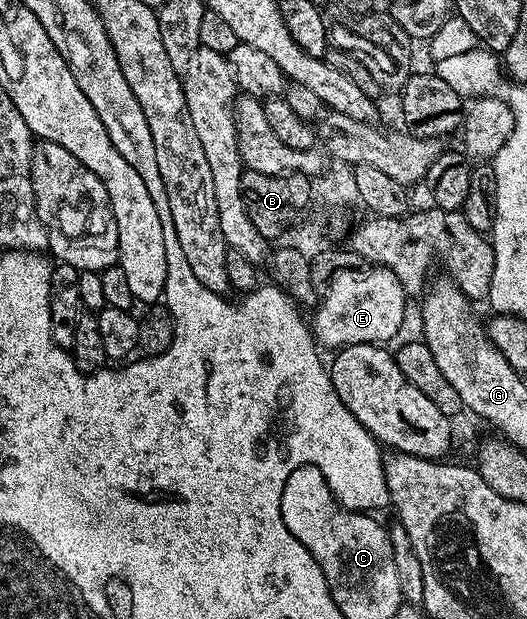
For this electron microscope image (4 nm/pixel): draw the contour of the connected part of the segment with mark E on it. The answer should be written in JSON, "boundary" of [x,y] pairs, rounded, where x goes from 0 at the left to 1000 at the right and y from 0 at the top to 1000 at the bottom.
{"boundary":[[[698,426],[693,435],[664,435],[632,444],[632,451],[620,459],[609,485],[596,501],[598,525],[594,519],[594,544],[615,565],[641,567],[653,557],[676,557],[677,554],[700,554],[715,557],[721,554],[742,554],[757,538],[765,517],[772,512],[772,486],[776,475],[761,464],[753,444],[738,438],[732,428]]]}

